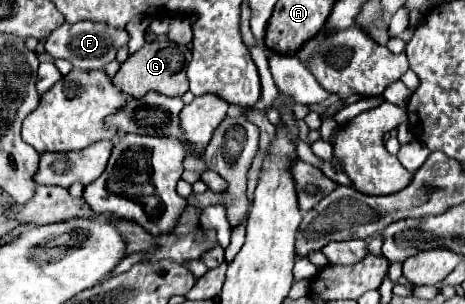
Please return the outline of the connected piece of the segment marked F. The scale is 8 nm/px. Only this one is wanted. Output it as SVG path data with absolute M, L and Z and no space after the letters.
M64 22L58 26L48 38L46 38L46 52L52 58L64 58L68 60L74 68L80 70L100 70L108 62L112 62L122 46L126 46L130 40L126 30L116 30L114 26L102 24L102 22L76 22L68 24Z

